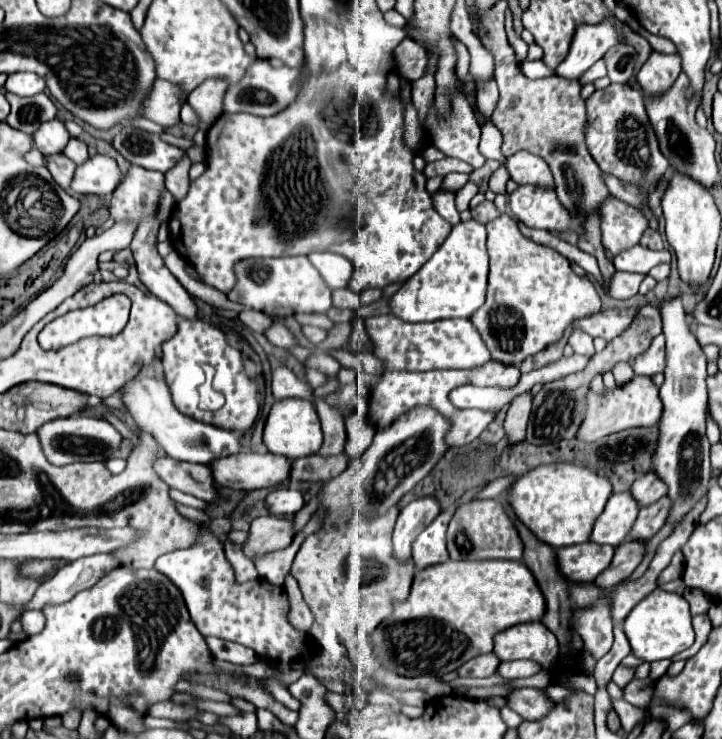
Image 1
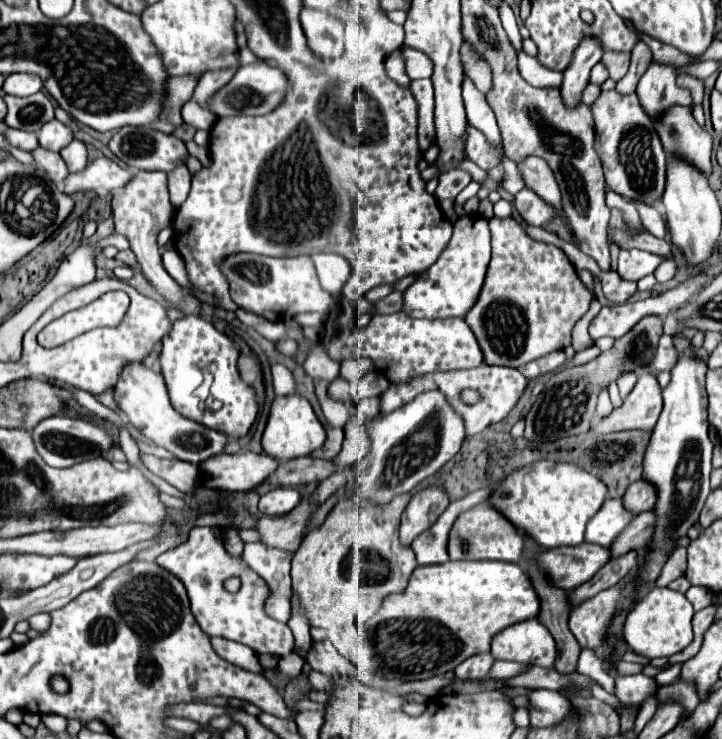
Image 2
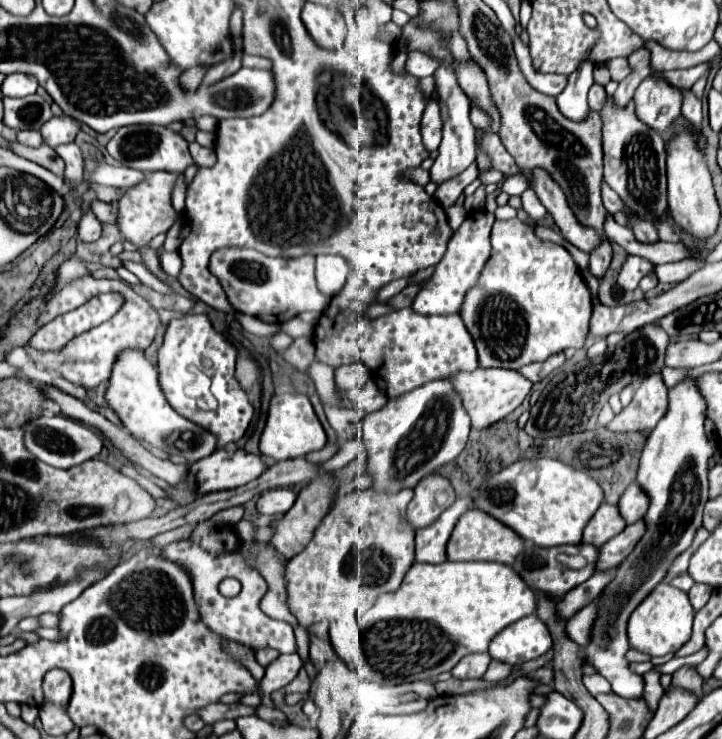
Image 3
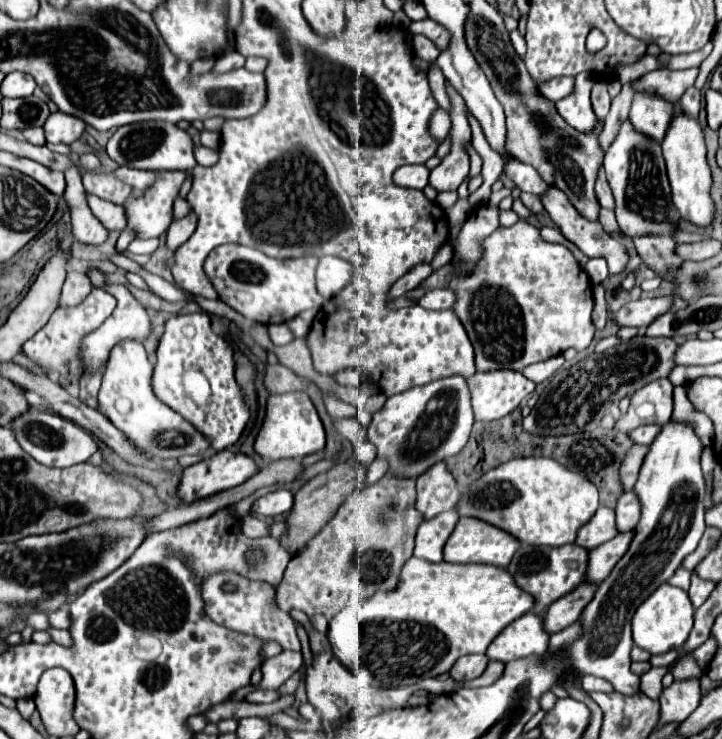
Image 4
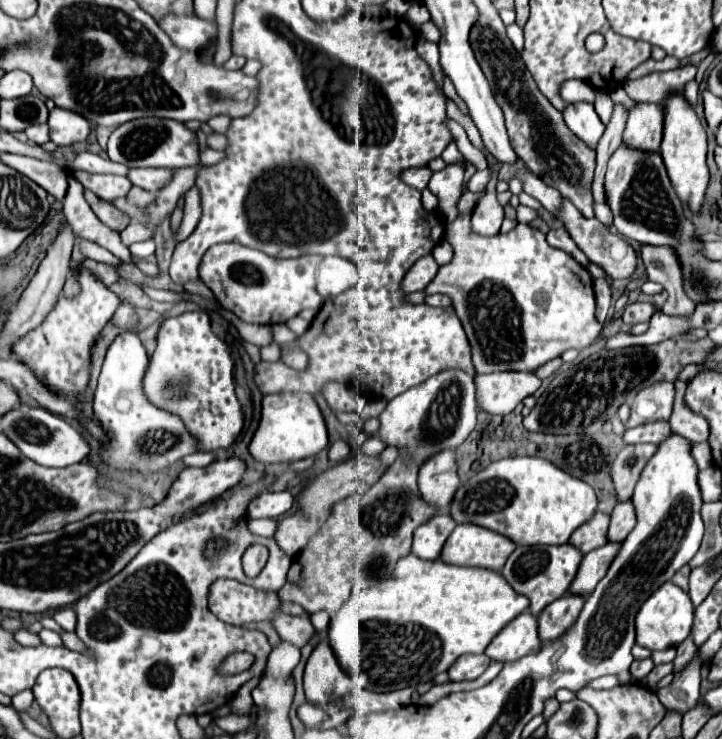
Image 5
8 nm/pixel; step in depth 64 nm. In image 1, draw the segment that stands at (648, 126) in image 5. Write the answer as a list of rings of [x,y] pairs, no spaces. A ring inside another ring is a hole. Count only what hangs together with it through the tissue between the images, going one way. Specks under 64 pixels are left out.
[[[652,52],[648,62],[638,72],[636,80],[644,96],[662,96],[664,92],[668,92],[668,88],[672,88],[680,70],[680,56]]]

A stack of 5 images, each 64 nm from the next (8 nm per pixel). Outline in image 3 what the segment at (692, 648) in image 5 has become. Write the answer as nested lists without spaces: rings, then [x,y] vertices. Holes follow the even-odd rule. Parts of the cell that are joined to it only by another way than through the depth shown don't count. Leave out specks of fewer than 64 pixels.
[[[682,666],[672,674],[672,686],[690,688],[698,698],[702,698],[702,676],[694,670],[694,666]]]

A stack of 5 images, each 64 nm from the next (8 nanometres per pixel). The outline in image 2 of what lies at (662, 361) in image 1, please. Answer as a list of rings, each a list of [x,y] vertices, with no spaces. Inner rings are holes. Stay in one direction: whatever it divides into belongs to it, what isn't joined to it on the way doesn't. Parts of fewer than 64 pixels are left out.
[[[664,334],[662,340],[660,340],[660,346],[656,350],[656,356],[654,356],[652,364],[650,364],[650,368],[658,370],[658,372],[660,370],[672,370],[676,360],[678,360],[678,352],[676,352],[676,348],[672,344],[672,338]]]

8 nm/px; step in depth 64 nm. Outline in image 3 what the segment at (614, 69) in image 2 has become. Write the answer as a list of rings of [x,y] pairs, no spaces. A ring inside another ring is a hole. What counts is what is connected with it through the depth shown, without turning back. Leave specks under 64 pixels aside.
[[[616,58],[616,60],[610,60],[610,62],[606,64],[606,68],[610,70],[612,80],[616,80],[616,82],[624,80],[624,78],[632,72],[632,70],[630,70],[630,66],[628,66],[628,60],[626,60],[626,58]]]

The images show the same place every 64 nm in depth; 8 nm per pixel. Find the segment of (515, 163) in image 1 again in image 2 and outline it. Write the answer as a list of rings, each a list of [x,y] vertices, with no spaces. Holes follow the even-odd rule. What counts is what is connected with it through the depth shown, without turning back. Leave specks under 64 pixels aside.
[[[532,156],[528,160],[524,160],[520,166],[518,166],[524,174],[524,180],[526,180],[526,186],[530,190],[534,190],[546,204],[552,204],[552,208],[556,208],[562,218],[564,218],[564,210],[562,210],[562,194],[560,194],[560,188],[554,180],[554,174],[552,170],[548,168],[548,164],[544,164],[544,160]]]

